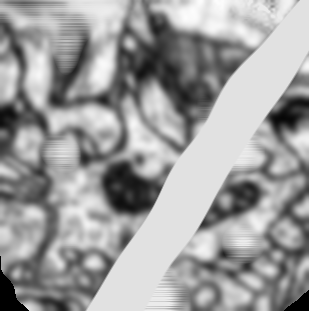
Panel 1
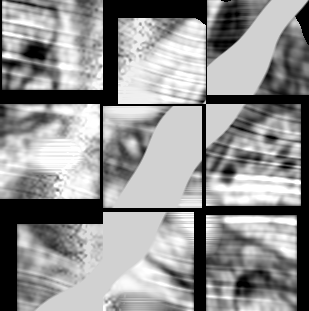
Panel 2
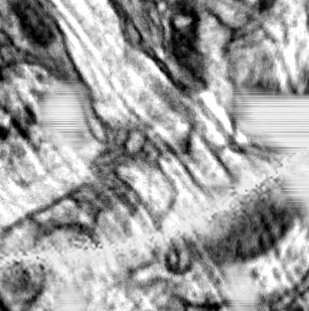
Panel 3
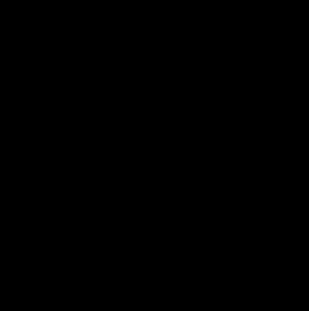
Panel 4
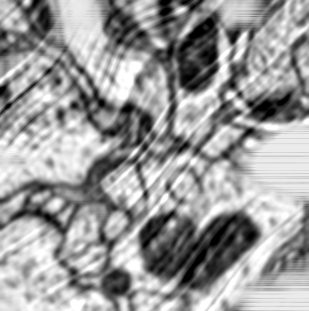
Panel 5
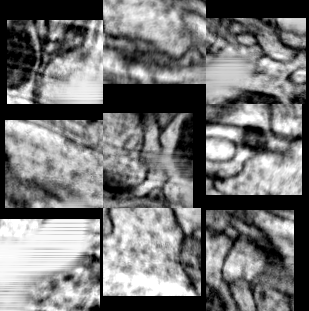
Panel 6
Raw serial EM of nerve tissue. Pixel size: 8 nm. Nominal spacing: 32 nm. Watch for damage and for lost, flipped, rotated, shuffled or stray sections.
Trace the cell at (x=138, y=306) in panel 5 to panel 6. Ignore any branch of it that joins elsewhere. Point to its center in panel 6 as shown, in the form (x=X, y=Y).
(x=201, y=30)

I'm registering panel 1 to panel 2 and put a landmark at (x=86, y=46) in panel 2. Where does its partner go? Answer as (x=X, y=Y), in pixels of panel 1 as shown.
(x=55, y=56)

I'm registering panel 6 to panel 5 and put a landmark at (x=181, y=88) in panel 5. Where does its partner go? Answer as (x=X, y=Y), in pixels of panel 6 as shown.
(x=27, y=86)

